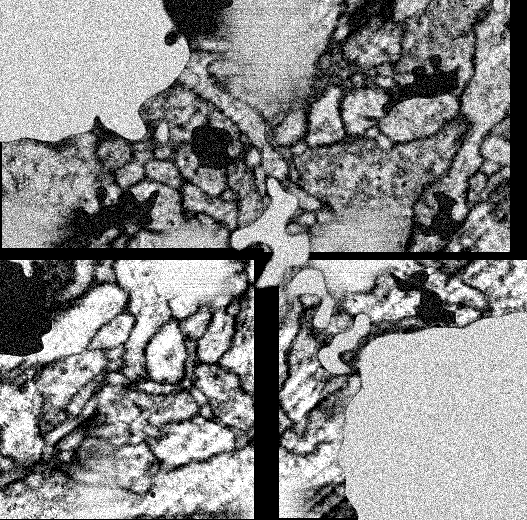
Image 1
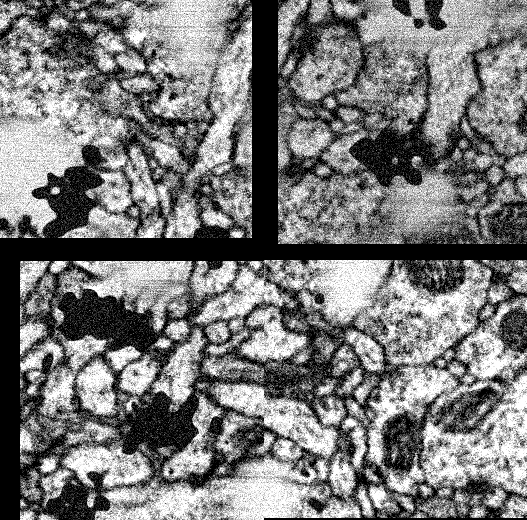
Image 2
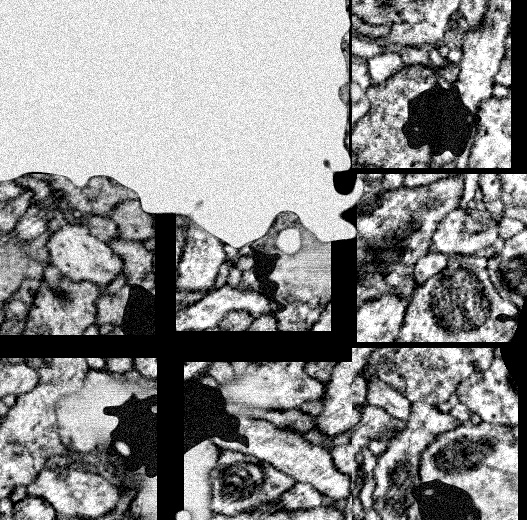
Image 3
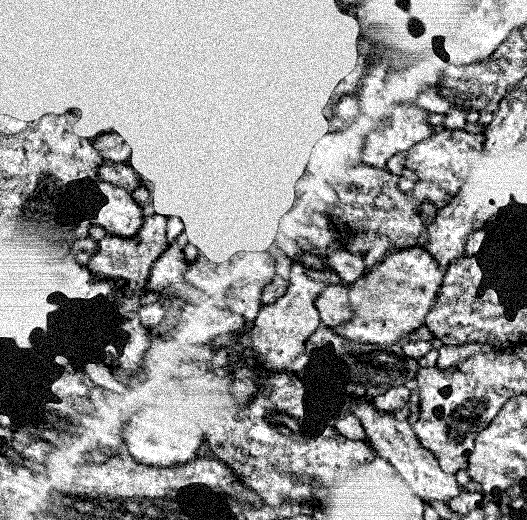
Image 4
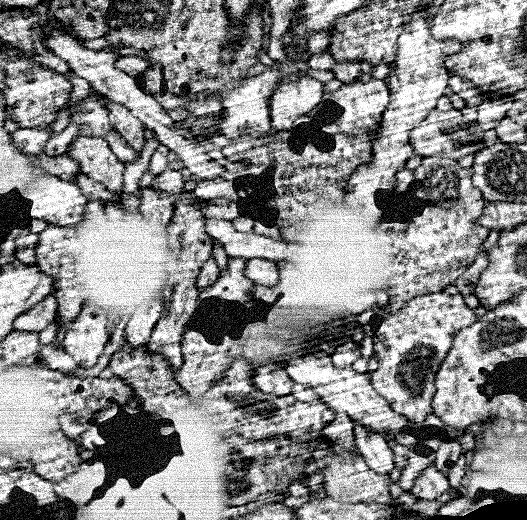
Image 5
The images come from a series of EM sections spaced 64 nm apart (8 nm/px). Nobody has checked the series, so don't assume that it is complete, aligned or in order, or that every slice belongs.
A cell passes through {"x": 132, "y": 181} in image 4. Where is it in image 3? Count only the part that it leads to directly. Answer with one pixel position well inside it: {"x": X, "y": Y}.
{"x": 103, "y": 229}

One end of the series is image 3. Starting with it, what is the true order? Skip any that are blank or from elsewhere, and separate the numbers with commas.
3, 2, 1, 5, 4

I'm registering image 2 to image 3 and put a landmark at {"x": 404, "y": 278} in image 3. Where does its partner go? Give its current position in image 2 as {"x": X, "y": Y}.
{"x": 391, "y": 234}

